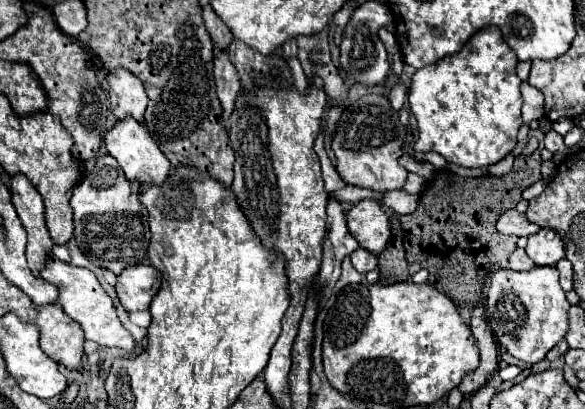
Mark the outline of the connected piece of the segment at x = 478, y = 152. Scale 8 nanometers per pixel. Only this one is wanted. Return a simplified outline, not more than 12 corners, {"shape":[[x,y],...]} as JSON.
{"shape":[[495,26],[415,72],[415,152],[483,168],[517,144],[517,56]]}

